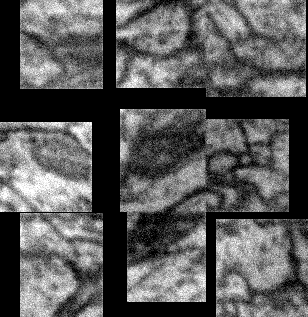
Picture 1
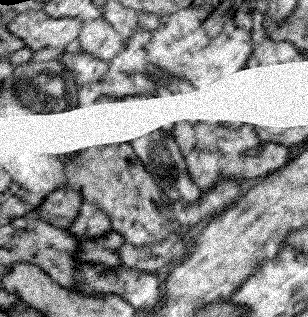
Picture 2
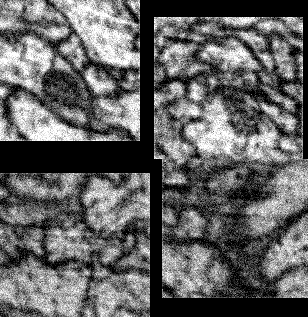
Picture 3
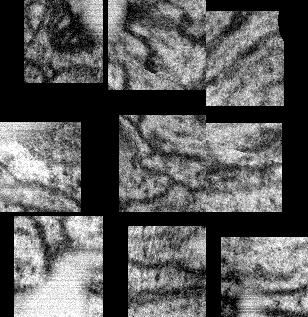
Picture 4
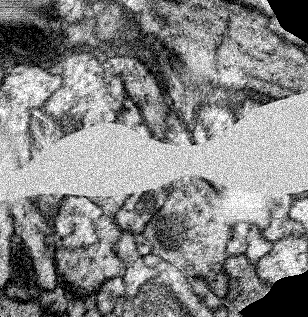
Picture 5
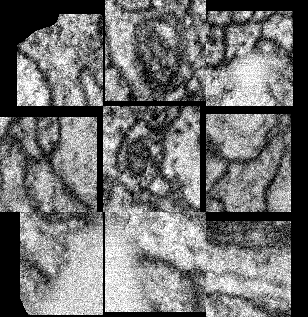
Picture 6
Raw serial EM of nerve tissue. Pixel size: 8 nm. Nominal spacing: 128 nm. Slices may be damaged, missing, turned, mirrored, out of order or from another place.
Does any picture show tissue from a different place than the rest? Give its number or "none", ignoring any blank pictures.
none

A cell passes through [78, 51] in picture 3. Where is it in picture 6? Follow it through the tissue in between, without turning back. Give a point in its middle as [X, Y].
[47, 136]

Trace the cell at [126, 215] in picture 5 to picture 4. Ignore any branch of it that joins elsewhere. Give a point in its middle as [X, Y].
[112, 75]

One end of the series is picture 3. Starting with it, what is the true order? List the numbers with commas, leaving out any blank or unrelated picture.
3, 2, 6, 5, 1, 4

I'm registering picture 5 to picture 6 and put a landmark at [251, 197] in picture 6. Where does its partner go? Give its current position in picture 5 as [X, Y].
[23, 72]

